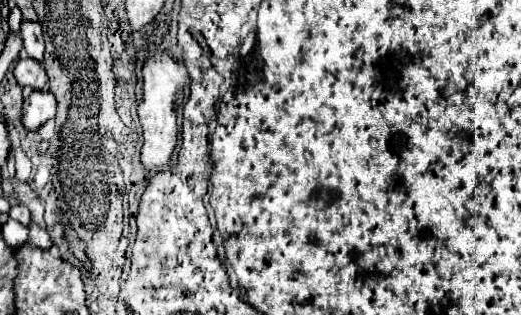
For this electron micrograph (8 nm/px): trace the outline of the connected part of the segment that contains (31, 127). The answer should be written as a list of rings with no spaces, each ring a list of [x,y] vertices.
[[[33,91],[21,109],[25,131],[37,131],[55,117],[55,97],[49,91]]]

